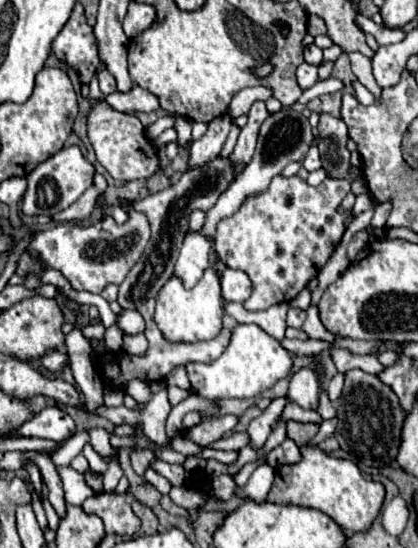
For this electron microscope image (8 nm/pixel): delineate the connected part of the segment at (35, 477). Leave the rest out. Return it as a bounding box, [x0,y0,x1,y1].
[25,463,43,501]

